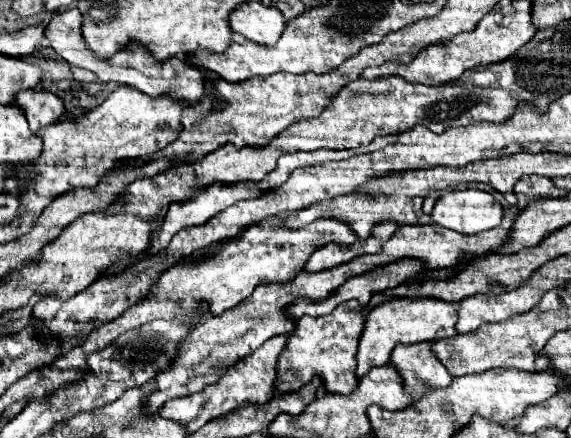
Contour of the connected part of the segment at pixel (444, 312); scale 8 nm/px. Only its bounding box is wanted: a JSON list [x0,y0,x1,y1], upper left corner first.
[356,298,458,378]

